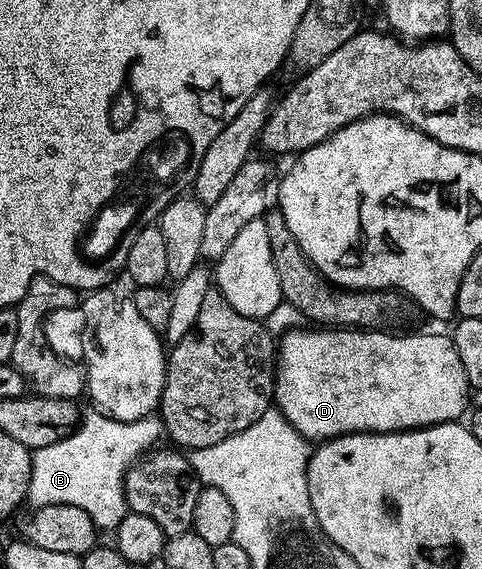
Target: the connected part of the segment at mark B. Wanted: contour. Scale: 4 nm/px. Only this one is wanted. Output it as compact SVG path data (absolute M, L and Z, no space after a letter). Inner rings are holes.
M94 411L82 418L81 424L65 439L50 442L48 446L34 450L31 455L31 478L27 488L27 501L40 509L46 505L72 505L81 507L92 519L96 526L110 525L116 527L128 515L127 497L123 493L123 478L127 468L134 465L140 455L146 454L160 440L155 434L158 416L142 417L136 421L118 421L108 417L102 411Z

